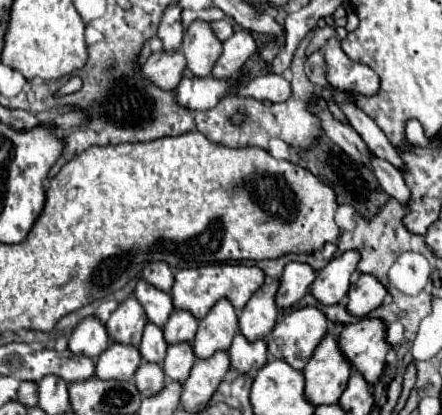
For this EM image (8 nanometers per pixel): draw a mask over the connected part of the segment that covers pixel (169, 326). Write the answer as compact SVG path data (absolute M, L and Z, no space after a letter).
M175 310L169 316L169 322L163 326L163 336L167 344L193 342L195 332L197 332L197 320L183 310Z

